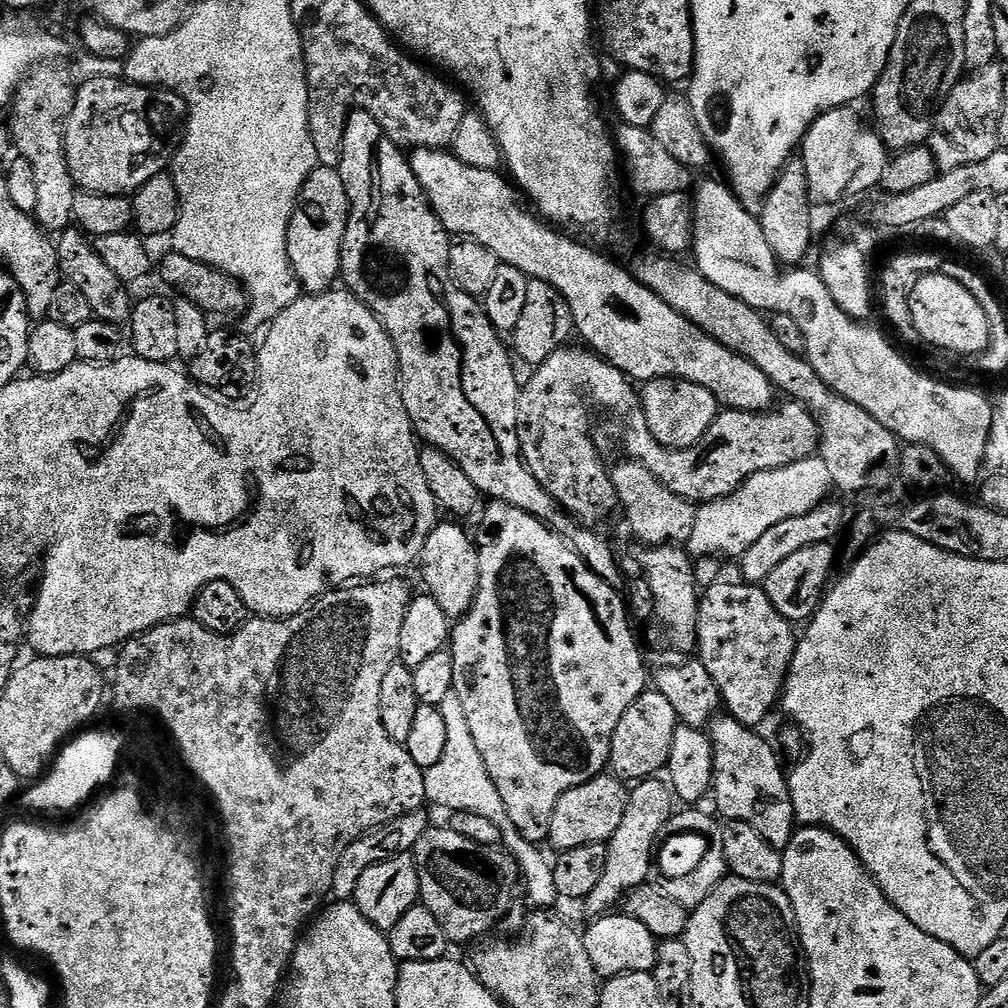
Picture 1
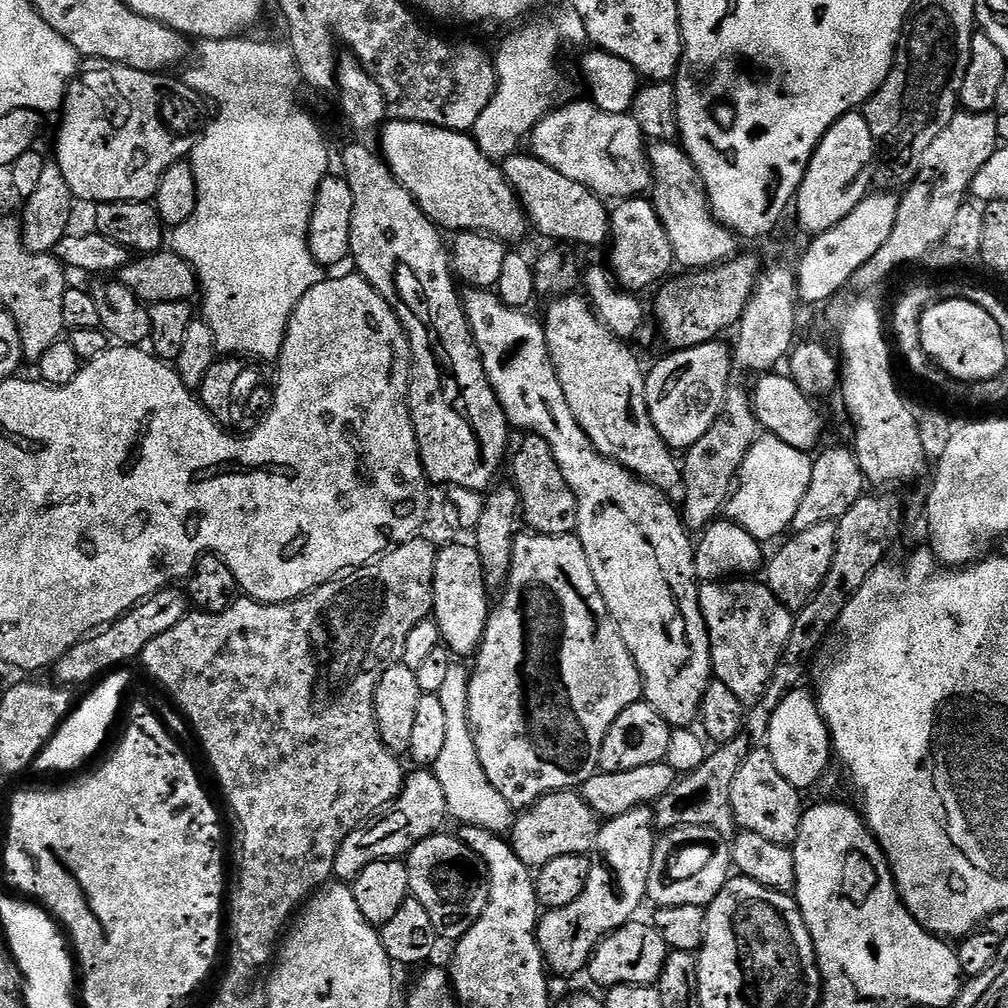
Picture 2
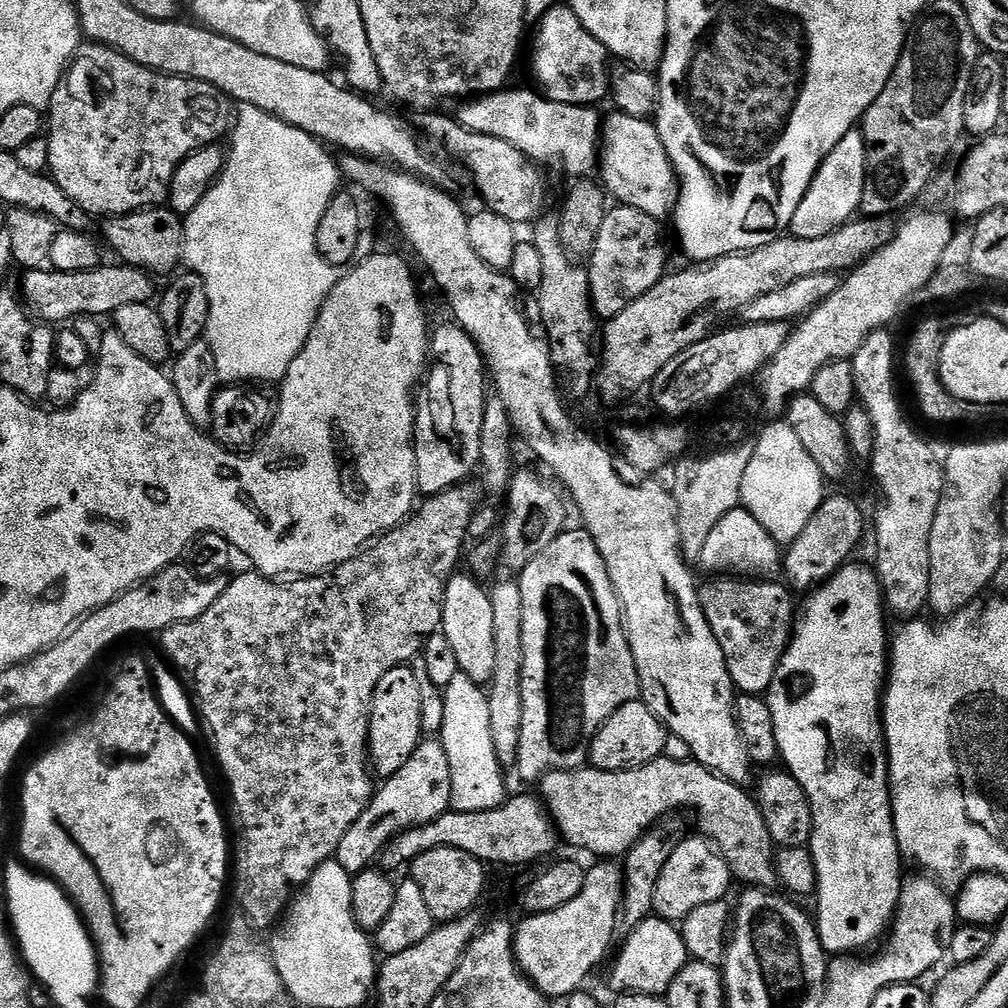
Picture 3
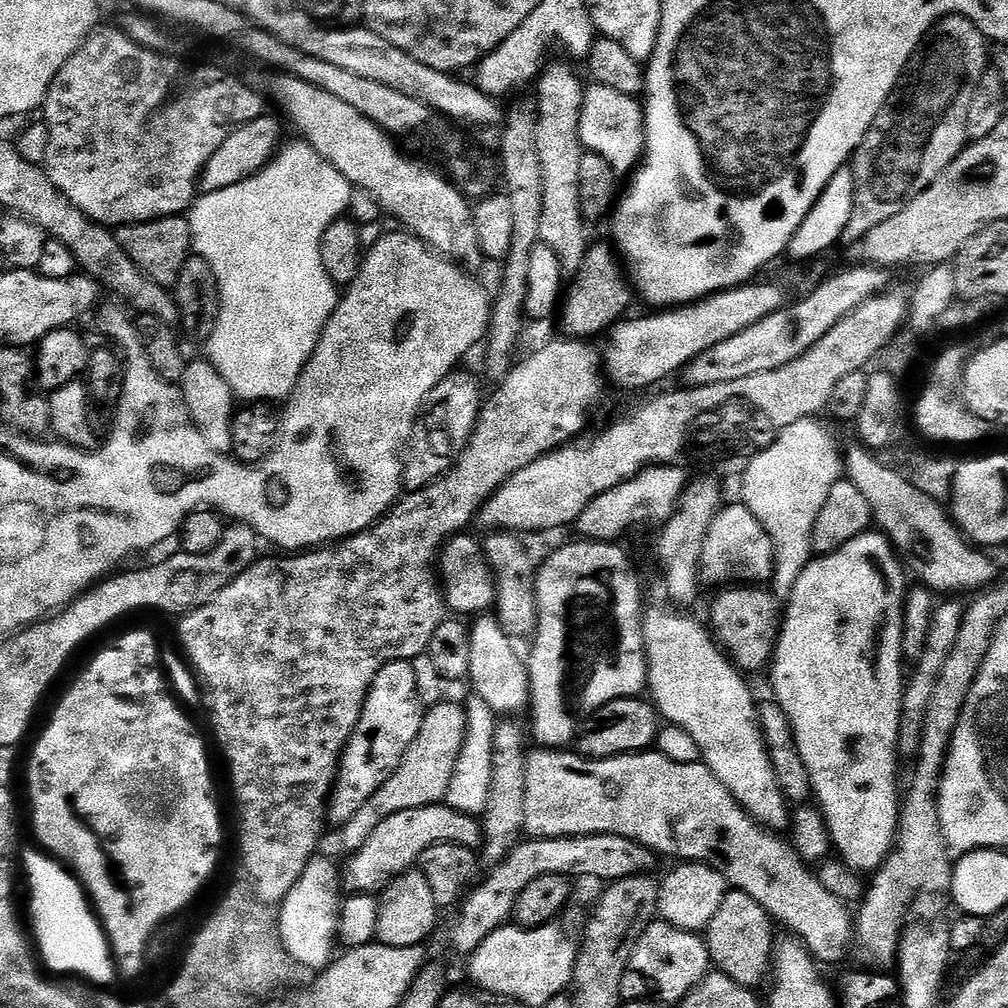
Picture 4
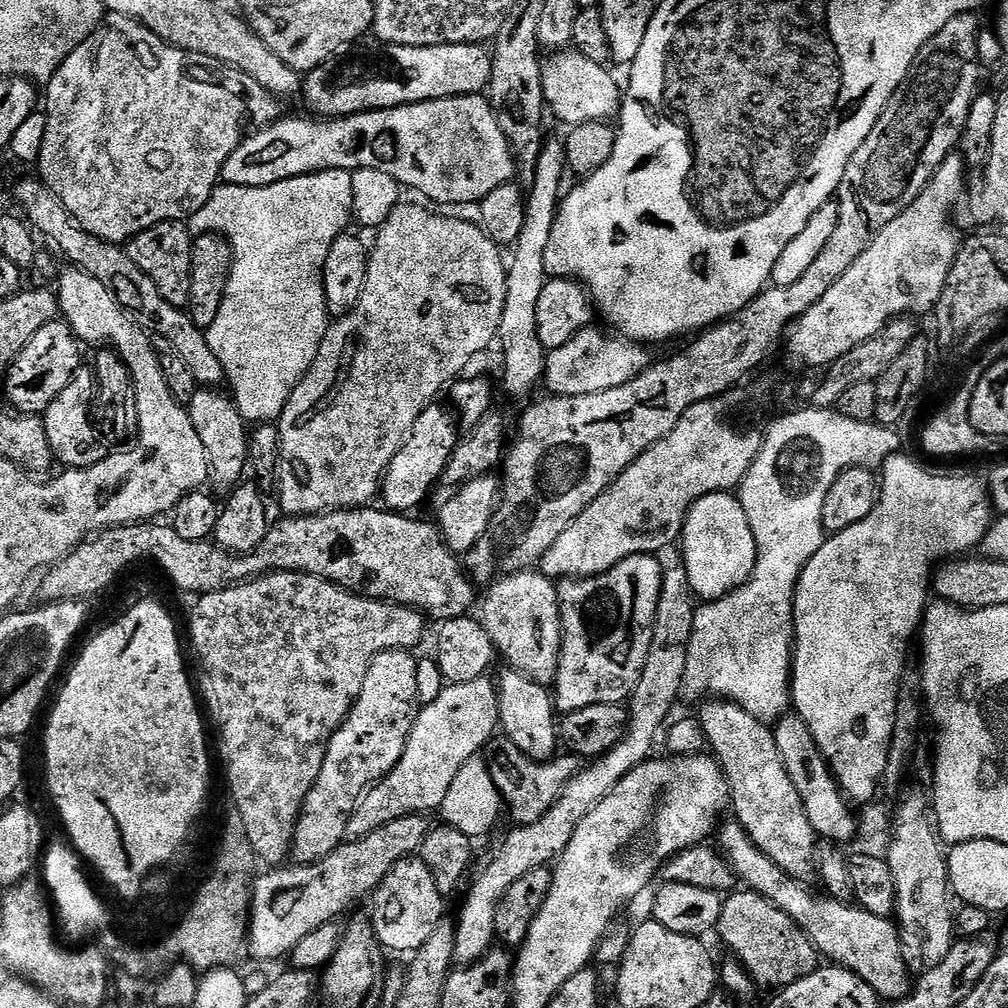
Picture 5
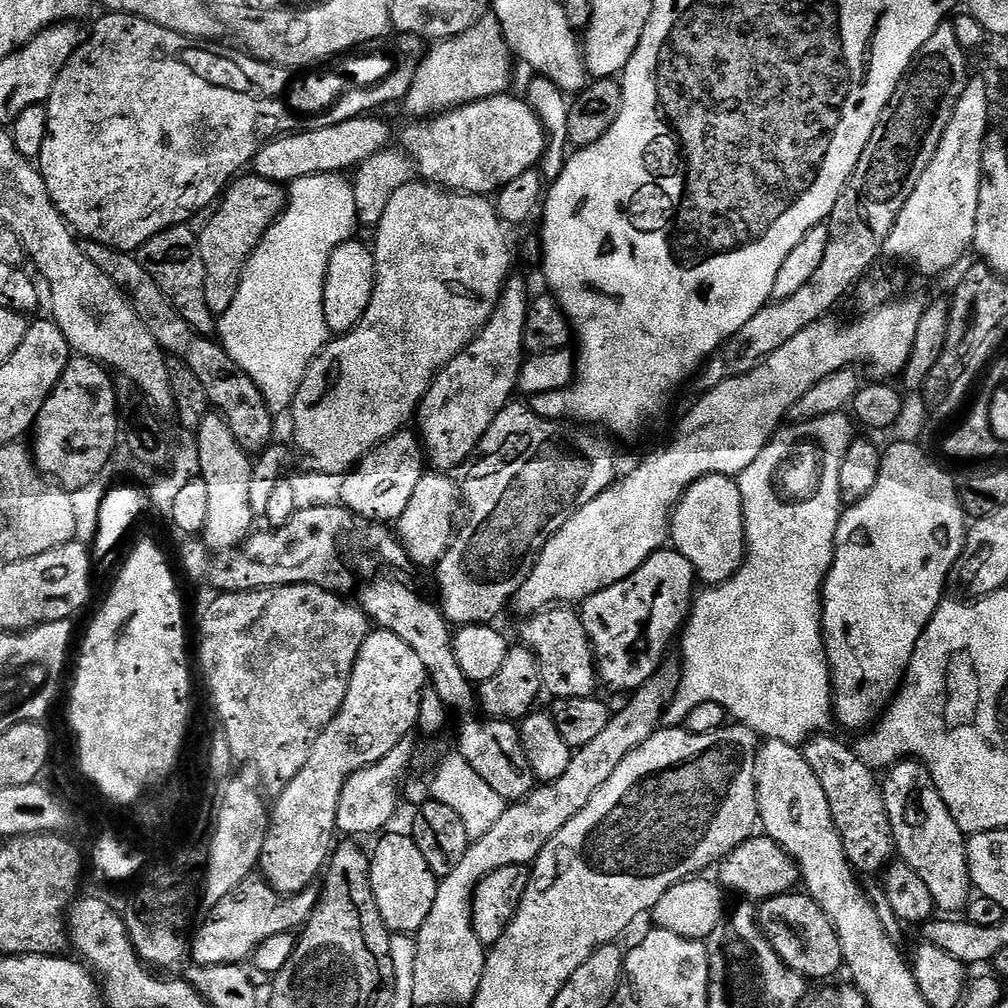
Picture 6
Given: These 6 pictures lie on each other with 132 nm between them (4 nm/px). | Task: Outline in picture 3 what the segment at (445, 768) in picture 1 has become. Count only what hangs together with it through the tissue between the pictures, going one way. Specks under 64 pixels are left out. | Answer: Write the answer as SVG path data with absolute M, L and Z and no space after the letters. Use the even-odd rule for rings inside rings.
M463 674L450 681L444 693L444 717L438 733L440 744L450 761L450 802L454 812L481 812L501 807L504 793L505 769L494 754L494 738L490 735L490 702L481 685Z

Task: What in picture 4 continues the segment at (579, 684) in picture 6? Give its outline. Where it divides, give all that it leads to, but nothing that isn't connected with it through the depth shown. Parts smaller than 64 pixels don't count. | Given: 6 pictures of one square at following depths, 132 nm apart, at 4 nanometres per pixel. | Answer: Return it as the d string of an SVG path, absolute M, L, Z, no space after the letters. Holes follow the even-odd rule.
M503 530L493 531L483 537L482 547L484 557L492 568L492 575L496 577L496 603L494 615L503 626L505 632L513 638L531 637L536 630L538 606L536 605L536 570L519 535Z

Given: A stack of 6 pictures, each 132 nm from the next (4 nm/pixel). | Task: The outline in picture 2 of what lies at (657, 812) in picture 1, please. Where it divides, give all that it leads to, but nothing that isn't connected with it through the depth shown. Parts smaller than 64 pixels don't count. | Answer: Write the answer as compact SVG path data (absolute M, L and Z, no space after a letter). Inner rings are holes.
M645 806L626 810L626 814L613 816L601 823L596 845L590 853L592 869L590 878L586 878L586 890L582 890L581 896L570 902L570 906L547 909L536 928L544 963L553 973L556 971L560 976L583 973L601 940L629 923L640 903L645 903L658 839L655 822L655 811Z

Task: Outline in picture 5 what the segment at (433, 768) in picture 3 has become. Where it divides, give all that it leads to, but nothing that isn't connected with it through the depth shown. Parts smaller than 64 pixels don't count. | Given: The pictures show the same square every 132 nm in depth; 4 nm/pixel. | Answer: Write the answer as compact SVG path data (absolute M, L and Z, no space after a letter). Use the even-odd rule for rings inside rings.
M483 676L474 682L448 684L434 702L421 707L398 766L373 784L356 803L350 822L346 822L348 840L366 838L366 834L374 834L378 826L386 826L394 818L439 809L458 770L472 756L483 753L500 728L500 693L490 681L488 676Z

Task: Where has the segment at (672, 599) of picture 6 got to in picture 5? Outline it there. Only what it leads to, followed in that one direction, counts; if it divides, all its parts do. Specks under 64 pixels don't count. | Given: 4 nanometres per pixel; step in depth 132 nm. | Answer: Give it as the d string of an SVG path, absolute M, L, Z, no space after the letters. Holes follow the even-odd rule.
M652 554L631 556L597 576L564 578L556 584L564 631L560 665L554 681L554 707L557 713L582 710L582 706L595 704L624 704L631 697L634 686L638 686L638 678L642 678L642 666L646 666L646 654L650 650L662 578L666 571L665 565L660 565L656 560L659 559Z

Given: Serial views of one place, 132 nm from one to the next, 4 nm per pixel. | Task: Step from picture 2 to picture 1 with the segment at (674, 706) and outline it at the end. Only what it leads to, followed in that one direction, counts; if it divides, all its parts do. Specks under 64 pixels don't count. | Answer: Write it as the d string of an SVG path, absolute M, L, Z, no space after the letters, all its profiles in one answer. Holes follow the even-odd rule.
M656 546L641 558L640 564L648 575L648 588L652 591L652 600L656 603L656 616L662 627L668 631L668 640L680 654L697 647L696 619L700 613L701 593L696 583L696 569L693 557L680 546Z

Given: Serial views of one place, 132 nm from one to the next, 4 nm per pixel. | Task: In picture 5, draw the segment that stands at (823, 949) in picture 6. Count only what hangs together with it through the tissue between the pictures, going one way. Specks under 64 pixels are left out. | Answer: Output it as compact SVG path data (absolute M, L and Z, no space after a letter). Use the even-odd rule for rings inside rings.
M751 890L733 891L724 900L724 905L720 911L720 922L718 933L724 939L724 944L729 948L731 955L739 963L744 965L744 969L752 976L761 989L772 988L779 990L806 978L810 973L815 972L818 967L818 953L812 944L810 937L774 902L770 902L762 894Z

